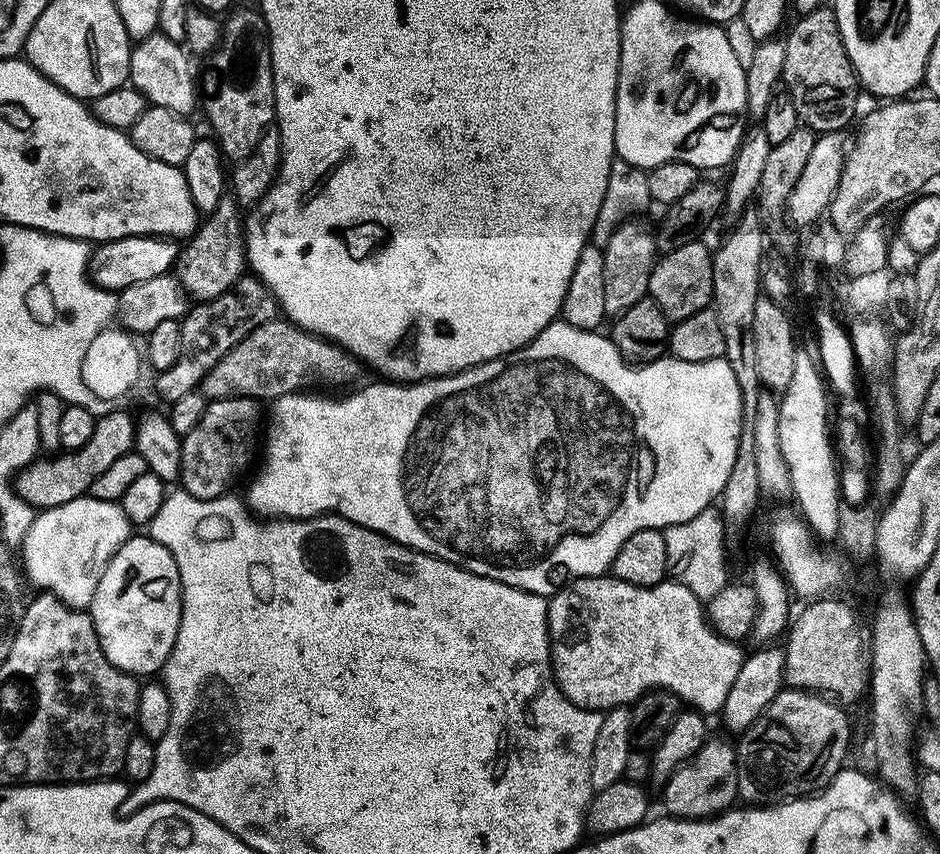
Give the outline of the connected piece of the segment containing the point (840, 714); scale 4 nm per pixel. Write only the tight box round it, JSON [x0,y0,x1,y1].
[736,692,852,806]

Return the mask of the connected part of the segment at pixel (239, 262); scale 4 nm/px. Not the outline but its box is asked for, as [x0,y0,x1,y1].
[174,195,248,302]

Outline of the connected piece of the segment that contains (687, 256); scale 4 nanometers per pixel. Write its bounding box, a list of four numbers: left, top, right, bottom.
[648,242,714,325]

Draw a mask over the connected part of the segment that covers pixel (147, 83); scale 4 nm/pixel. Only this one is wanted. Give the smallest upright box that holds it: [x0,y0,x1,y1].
[131,34,196,117]

